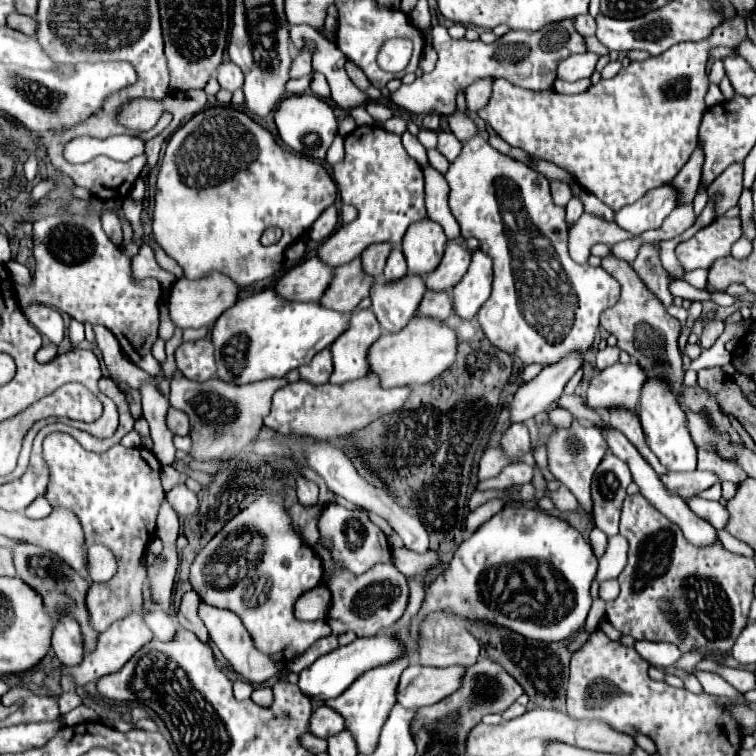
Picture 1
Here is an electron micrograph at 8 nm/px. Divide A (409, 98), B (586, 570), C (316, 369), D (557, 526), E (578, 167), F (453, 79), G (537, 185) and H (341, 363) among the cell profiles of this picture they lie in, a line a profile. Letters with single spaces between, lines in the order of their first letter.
A F
B D
C
E
G
H

